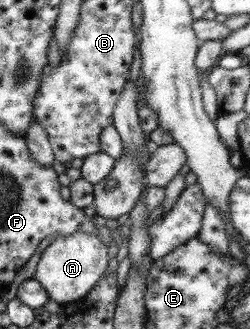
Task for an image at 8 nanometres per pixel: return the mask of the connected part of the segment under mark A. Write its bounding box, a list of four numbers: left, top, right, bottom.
[31,231,107,307]

